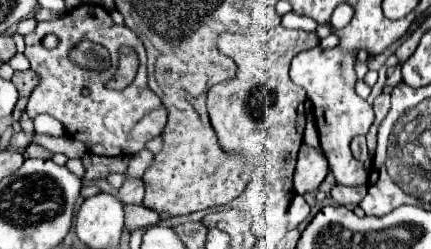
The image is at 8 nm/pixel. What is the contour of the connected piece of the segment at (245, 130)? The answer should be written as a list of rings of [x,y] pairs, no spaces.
[[[274,28],[268,34],[220,34],[218,36],[218,50],[226,56],[230,56],[238,64],[238,76],[234,80],[228,80],[224,84],[212,86],[208,90],[208,114],[212,128],[218,134],[218,142],[222,144],[224,150],[228,152],[242,152],[246,158],[254,158],[254,168],[252,168],[252,178],[254,182],[264,182],[262,194],[268,196],[264,200],[264,210],[262,210],[262,226],[268,230],[274,230],[276,226],[286,224],[286,208],[288,202],[294,198],[294,188],[292,188],[292,174],[294,174],[294,164],[296,164],[296,154],[298,148],[302,146],[302,132],[304,132],[304,100],[306,100],[306,90],[296,86],[290,76],[288,68],[290,62],[296,54],[302,50],[314,48],[318,44],[316,32],[304,32],[304,30],[288,30],[288,28]]]

